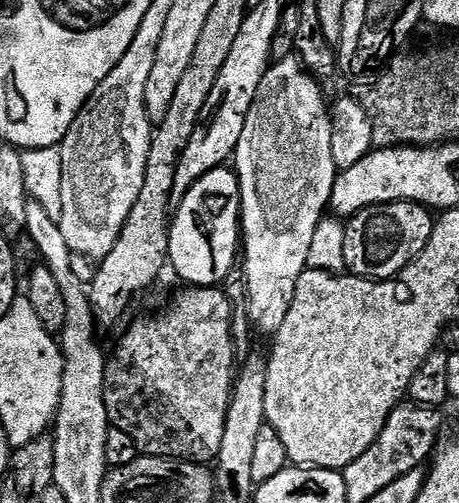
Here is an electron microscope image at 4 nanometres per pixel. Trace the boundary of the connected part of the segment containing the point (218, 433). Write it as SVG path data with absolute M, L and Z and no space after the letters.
M187 286L174 299L174 304L163 315L155 319L138 319L122 335L114 356L110 355L106 365L106 376L103 379L103 399L107 406L109 426L120 429L136 441L139 452L146 457L161 457L164 459L181 459L199 465L209 464L218 458L220 440L224 438L224 421L228 417L230 394L234 392L236 378L236 362L234 363L234 339L230 334L234 331L234 311L230 308L230 299L218 287Z

